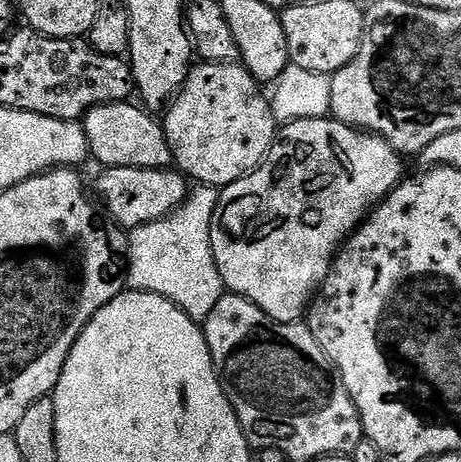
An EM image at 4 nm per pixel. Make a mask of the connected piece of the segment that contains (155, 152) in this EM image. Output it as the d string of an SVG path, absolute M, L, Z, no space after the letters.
M136 102L108 103L93 107L83 117L83 126L89 142L89 154L106 167L142 167L143 169L166 169L174 166L173 154L167 145L164 126L157 123L144 106Z

